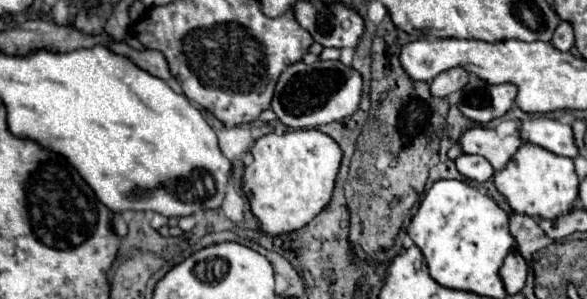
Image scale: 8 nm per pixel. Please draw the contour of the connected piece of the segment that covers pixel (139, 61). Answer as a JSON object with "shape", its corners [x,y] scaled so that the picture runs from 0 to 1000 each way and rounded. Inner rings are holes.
{"shape":[[[186,140],[186,154],[189,154],[193,174],[227,201],[230,221],[237,221],[247,241],[254,241],[257,254],[267,254],[274,268],[291,268],[295,261],[288,221],[284,221],[284,201],[267,167],[244,167],[244,174],[237,174],[237,167],[227,167],[223,154],[216,154],[213,140]]]}

